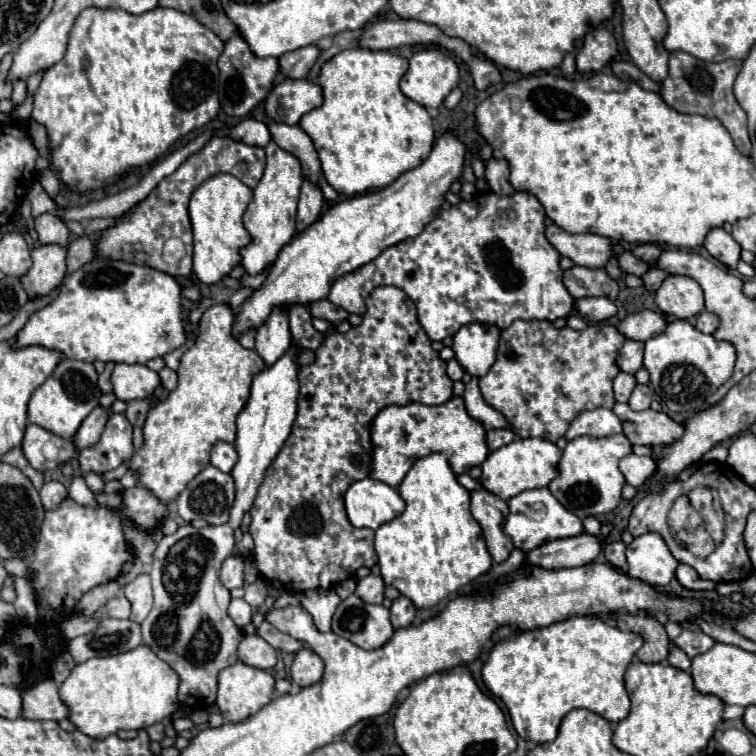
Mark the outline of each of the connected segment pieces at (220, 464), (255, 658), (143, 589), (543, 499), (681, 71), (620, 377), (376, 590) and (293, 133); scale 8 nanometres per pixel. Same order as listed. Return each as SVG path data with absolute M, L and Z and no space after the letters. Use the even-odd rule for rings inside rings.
M222 441L214 445L210 463L212 463L216 469L220 469L222 473L230 473L232 467L236 465L236 461L238 461L238 453L236 453L234 445L230 445L230 443L222 443Z
M246 635L238 645L238 657L242 663L258 667L258 669L272 669L276 665L276 649L266 643L260 635Z
M146 573L138 575L132 583L126 585L124 589L126 599L132 603L132 613L130 613L130 621L134 623L142 623L146 619L146 615L152 609L152 587L150 587L150 577Z
M548 487L524 491L516 497L512 497L508 501L508 507L510 507L510 513L506 517L508 525L504 525L504 531L506 531L506 535L512 537L514 545L522 551L532 551L534 547L540 547L542 543L546 543L550 539L580 535L584 531L582 521L574 513L570 513L566 507L562 507L558 503L558 499L554 499L554 495L550 493Z
M672 51L670 53L670 73L668 77L662 81L662 99L676 111L680 113L698 113L698 115L706 115L706 117L716 117L724 123L724 127L730 131L738 151L742 151L744 155L750 153L750 139L748 139L748 115L746 111L740 107L740 103L734 97L734 81L736 75L742 69L742 61L740 59L726 59L720 63L708 63L708 61L700 61L694 59L692 55L684 53L684 51ZM692 91L696 95L696 99L692 103L686 103L682 99L684 93Z
M620 371L620 373L616 375L616 379L614 379L614 395L616 395L616 401L618 401L618 403L628 403L630 393L632 393L634 387L636 387L634 375Z
M368 575L364 579L358 579L356 595L366 603L382 603L384 601L384 581L380 575Z
M272 121L272 123L268 123L268 129L270 129L272 139L284 151L290 151L300 159L304 179L318 183L318 179L322 175L322 165L320 165L320 159L318 159L312 139L298 125L286 125L286 123Z

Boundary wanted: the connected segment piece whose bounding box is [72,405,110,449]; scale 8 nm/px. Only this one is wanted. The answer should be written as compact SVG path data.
M98 405L96 409L92 409L92 413L82 421L76 437L72 439L74 445L76 445L78 449L84 449L84 447L94 445L94 443L100 439L108 417L110 417L110 411L108 411L106 407L100 407L100 405Z

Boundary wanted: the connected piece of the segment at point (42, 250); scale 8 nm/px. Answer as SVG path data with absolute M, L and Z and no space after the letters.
M40 245L32 251L34 265L20 277L20 283L28 297L48 295L64 279L66 271L66 247Z

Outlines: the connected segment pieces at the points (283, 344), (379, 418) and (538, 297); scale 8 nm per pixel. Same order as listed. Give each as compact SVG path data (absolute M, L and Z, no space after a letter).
M274 307L268 319L258 327L256 351L262 355L266 365L274 363L292 343L288 327L288 311L284 307Z
M452 397L442 405L422 405L410 401L406 405L384 407L374 419L372 443L372 477L390 487L398 487L408 469L430 453L444 453L456 475L468 473L472 467L482 465L490 453L486 445L486 429L480 421L470 417L462 397Z
M492 191L480 193L472 201L462 201L448 211L440 209L438 217L422 231L422 235L392 245L374 261L338 277L330 287L328 299L348 313L362 315L362 305L374 287L396 285L416 303L418 321L432 341L456 335L462 325L472 321L504 329L516 319L554 321L558 317L568 317L574 307L574 299L562 283L560 253L546 239L544 221L546 211L542 203L528 191L514 191L512 195L496 195Z

